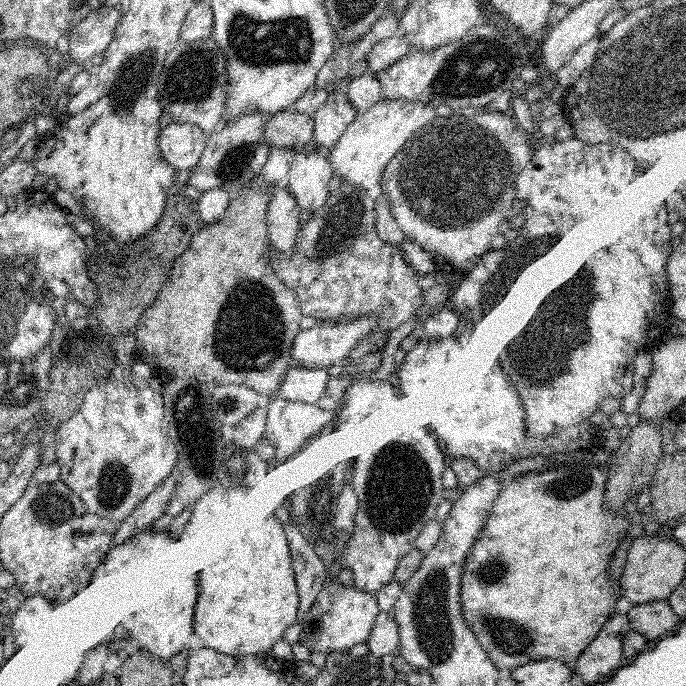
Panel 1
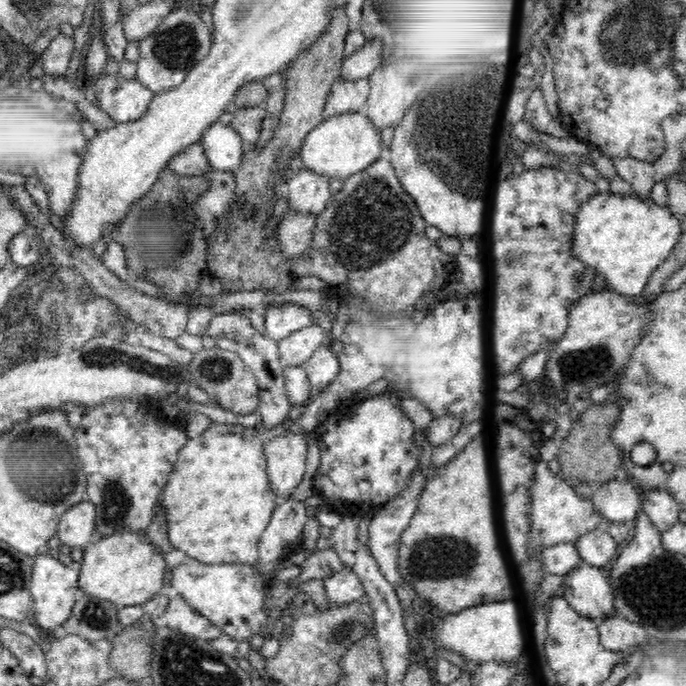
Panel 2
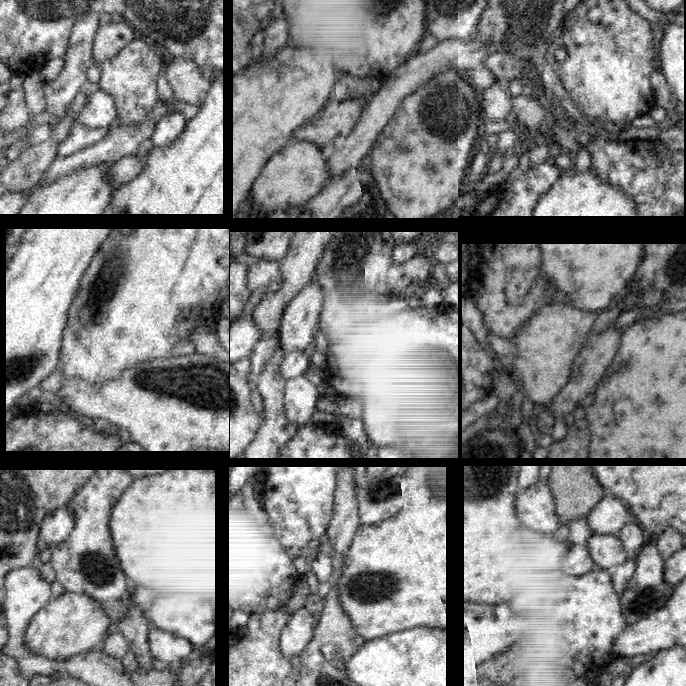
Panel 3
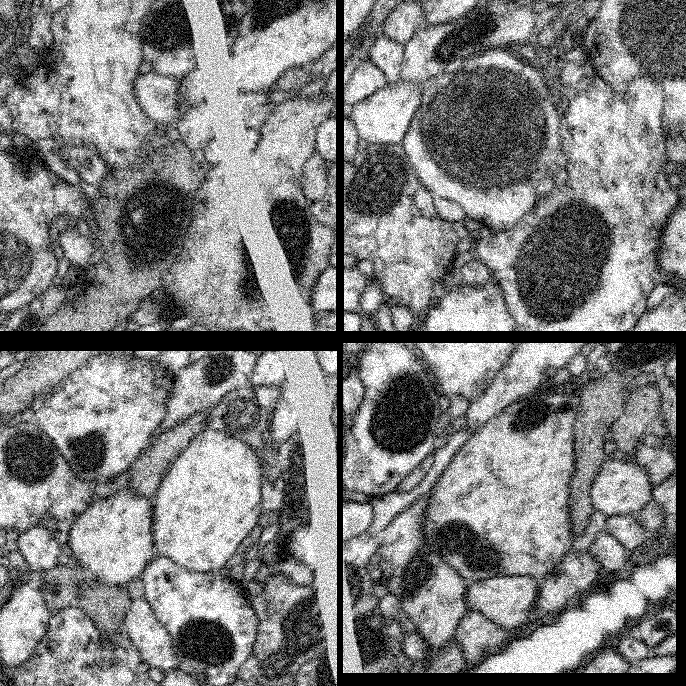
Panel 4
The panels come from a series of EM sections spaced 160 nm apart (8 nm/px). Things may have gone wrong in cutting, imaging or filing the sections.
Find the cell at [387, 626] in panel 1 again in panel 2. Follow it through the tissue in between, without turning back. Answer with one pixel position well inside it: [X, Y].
[346, 587]

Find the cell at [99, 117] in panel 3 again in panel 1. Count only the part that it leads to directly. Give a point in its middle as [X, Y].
[184, 146]

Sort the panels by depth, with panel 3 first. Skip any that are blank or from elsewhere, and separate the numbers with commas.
3, 2, 4, 1

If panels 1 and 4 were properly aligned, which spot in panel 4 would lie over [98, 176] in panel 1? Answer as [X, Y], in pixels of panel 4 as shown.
[98, 124]

